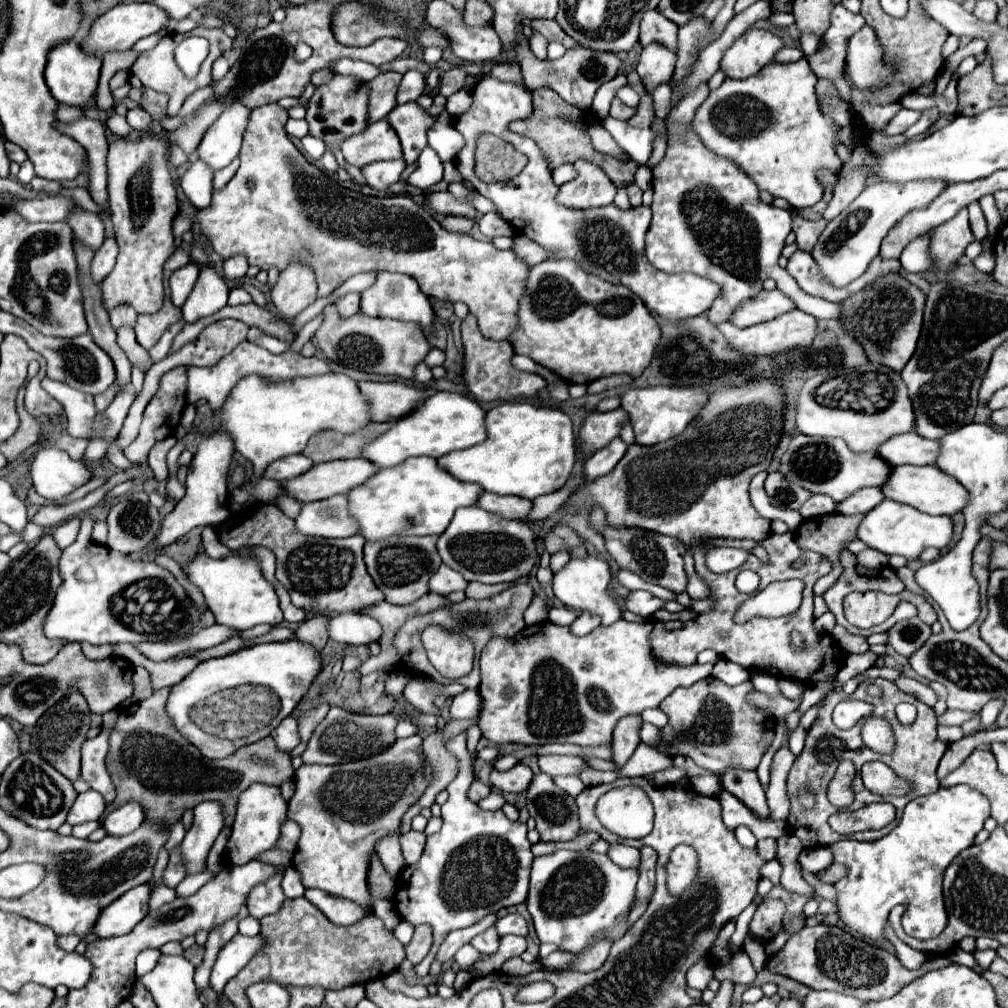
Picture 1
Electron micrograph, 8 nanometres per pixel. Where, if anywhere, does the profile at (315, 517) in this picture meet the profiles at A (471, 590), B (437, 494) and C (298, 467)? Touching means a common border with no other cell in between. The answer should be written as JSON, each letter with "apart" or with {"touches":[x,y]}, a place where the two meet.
{"A":"apart","B":{"touches":[352,515]},"C":"apart"}

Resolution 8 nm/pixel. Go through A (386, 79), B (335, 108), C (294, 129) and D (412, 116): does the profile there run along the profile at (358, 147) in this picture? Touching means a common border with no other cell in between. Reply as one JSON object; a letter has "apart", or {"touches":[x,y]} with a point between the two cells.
{"A":{"touches":[377,120]},"B":{"touches":[353,135]},"C":"apart","D":{"touches":[397,136]}}

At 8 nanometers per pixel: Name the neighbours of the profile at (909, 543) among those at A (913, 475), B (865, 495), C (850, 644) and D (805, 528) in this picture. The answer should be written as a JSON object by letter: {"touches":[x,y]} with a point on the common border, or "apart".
{"A":{"touches":[917,507]},"B":{"touches":[875,506]},"C":"apart","D":{"touches":[859,526]}}

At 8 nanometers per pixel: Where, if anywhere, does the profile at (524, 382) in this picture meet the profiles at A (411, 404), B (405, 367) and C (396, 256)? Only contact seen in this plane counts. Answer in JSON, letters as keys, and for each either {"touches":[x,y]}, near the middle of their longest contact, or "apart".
{"A":"apart","B":"apart","C":{"touches":[481,332]}}

